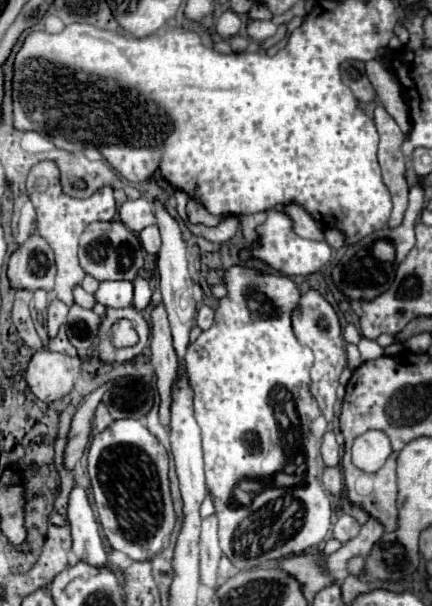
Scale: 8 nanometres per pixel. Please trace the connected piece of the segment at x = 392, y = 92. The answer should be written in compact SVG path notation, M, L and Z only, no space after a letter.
M368 60L366 62L366 74L368 80L372 82L376 94L378 94L378 102L388 110L388 114L396 120L396 124L400 126L400 130L410 136L412 132L412 122L410 122L410 108L402 96L402 88L400 84L396 84L392 80L392 76L388 74L388 70L378 62L378 60Z

